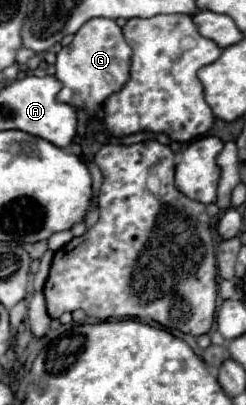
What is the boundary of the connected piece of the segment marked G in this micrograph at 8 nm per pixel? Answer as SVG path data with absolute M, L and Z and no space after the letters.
M91 19L73 37L73 41L57 53L55 77L63 83L57 99L75 109L83 109L89 117L95 117L103 109L107 97L119 91L129 81L131 47L125 43L123 31L113 19Z

